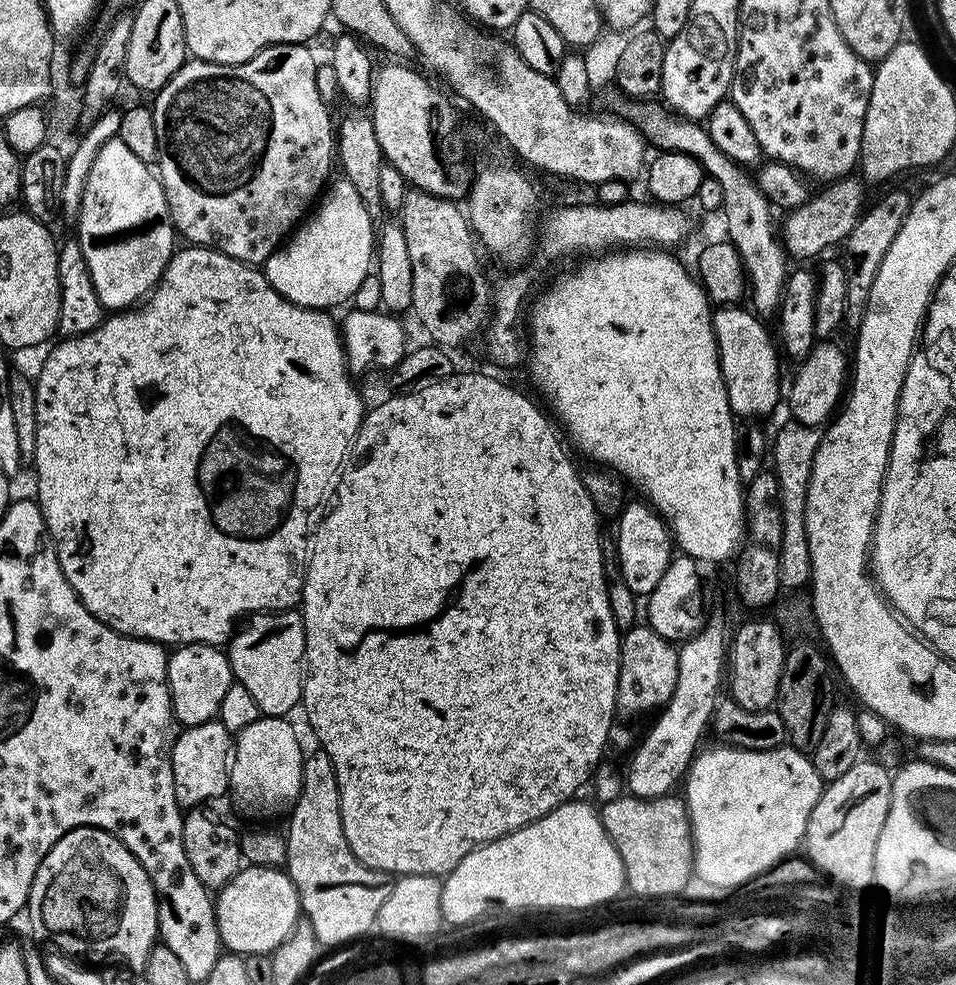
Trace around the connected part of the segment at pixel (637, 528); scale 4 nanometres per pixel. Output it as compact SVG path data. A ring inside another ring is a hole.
M647 502L640 504L625 503L623 512L618 517L620 529L614 533L618 558L620 559L620 573L630 586L630 590L638 598L647 598L662 582L662 574L666 574L666 566L674 555L674 537L664 517Z

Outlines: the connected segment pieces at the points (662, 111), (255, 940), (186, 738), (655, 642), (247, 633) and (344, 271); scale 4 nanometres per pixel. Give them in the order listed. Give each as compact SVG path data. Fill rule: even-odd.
M652 102L649 108L628 108L622 112L623 119L631 121L639 129L640 135L649 145L660 152L681 152L690 154L703 166L704 175L718 182L722 188L722 215L728 227L726 239L734 245L740 255L744 273L748 276L751 311L760 318L775 317L780 311L785 280L790 273L790 257L784 250L784 241L778 235L778 224L772 221L774 206L762 194L753 173L747 167L734 163L710 138L703 123L686 120L683 116L673 114L663 103ZM789 264L789 266L788 266Z
M241 867L233 880L219 889L214 903L220 943L232 954L274 953L295 930L302 916L300 896L287 871L280 868Z
M217 718L201 724L189 724L172 743L172 769L174 770L174 798L181 809L191 810L207 805L207 800L216 800L229 791L230 734Z
M637 626L623 633L620 641L620 669L616 707L632 716L635 712L652 712L670 702L674 686L678 686L678 658L680 653L673 641L662 638L653 628Z
M296 610L267 611L253 615L248 622L226 648L235 683L250 690L264 716L287 717L304 694L304 617Z
M347 182L334 184L319 201L320 216L313 215L305 219L262 265L263 274L270 282L270 286L274 286L274 290L278 290L280 296L303 308L332 310L335 304L347 305L358 290L362 278L370 275L374 268L374 229L366 206L362 204L354 186Z

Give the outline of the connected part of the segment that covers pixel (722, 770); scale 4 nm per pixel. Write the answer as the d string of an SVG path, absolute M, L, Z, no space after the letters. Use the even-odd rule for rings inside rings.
M727 746L716 747L720 748L701 747L696 755L692 757L692 763L689 764L688 771L682 781L682 789L684 788L682 799L688 808L689 822L692 827L692 844L697 848L700 872L712 883L735 884L739 881L742 885L747 885L777 867L784 860L782 859L783 856L788 856L795 848L799 849L801 847L808 819L822 791L822 781L818 770L814 770L811 759L799 748L781 746L770 750L746 750L745 748L729 748Z

